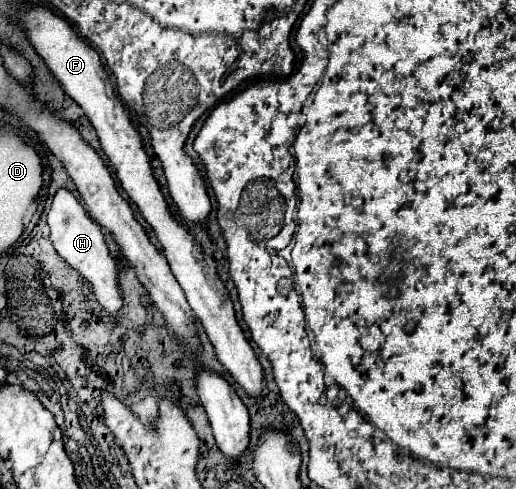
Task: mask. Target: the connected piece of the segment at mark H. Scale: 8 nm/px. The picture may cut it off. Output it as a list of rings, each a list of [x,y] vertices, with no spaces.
[[[61,188],[55,194],[53,206],[47,214],[47,224],[51,228],[51,242],[57,254],[91,284],[91,292],[97,304],[105,308],[109,314],[117,314],[123,308],[123,294],[119,288],[119,270],[117,270],[117,260],[111,256],[105,244],[101,226],[89,218],[89,214],[79,204],[79,200],[65,188]]]

